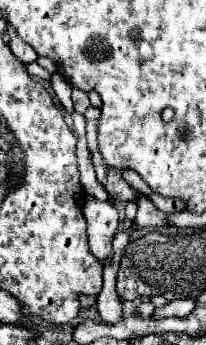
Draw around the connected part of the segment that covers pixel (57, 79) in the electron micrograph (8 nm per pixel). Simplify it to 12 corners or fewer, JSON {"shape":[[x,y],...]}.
{"shape":[[53,73],[51,87],[63,109],[71,115],[71,85],[61,73]]}

